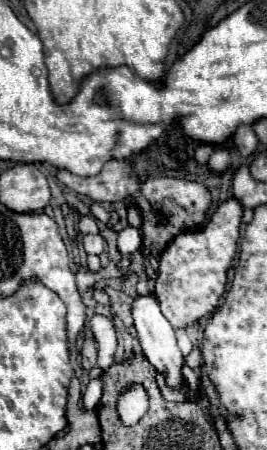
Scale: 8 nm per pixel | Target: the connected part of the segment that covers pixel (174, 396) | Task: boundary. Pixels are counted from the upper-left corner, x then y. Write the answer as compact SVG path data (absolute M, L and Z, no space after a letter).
M157 374L157 384L159 384L159 388L161 388L161 392L163 392L163 396L165 396L167 400L173 400L173 402L179 402L179 388L175 390L175 388L167 386L167 382L165 382L165 378L163 378L161 374Z

